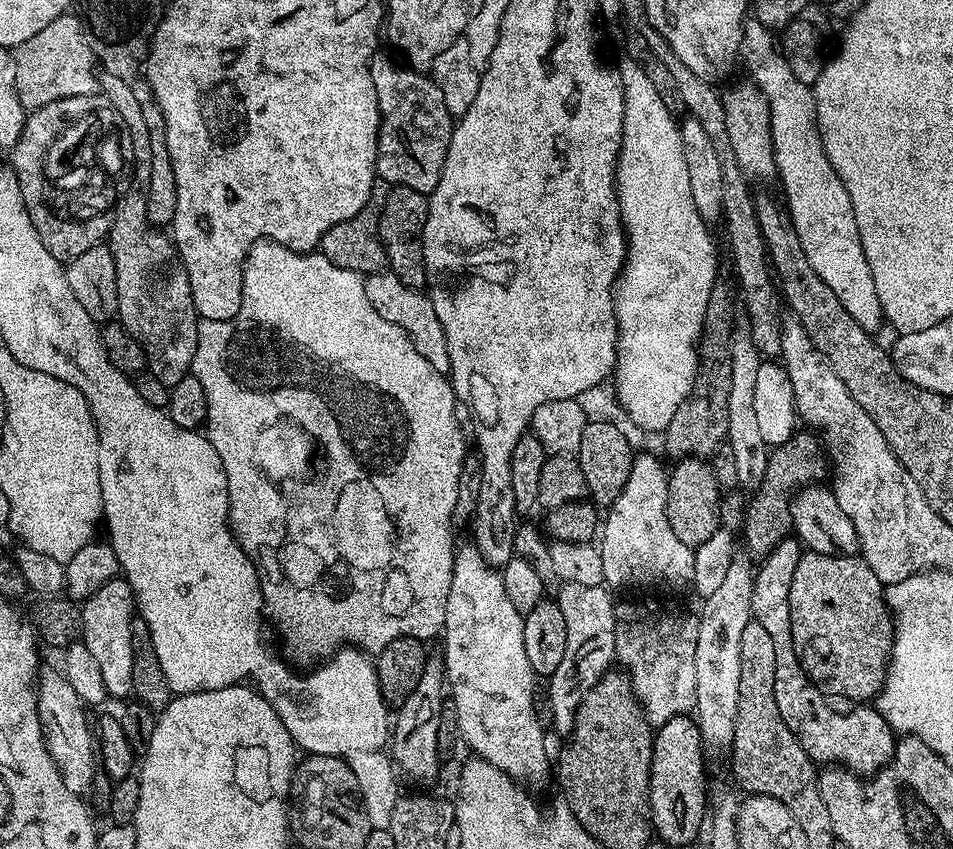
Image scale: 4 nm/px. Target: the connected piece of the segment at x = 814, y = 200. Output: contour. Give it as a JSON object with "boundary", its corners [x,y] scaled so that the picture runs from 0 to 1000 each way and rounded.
{"boundary":[[[785,26],[776,47],[779,75],[785,79],[790,95],[806,118],[810,135],[810,171],[818,216],[827,230],[825,246],[831,257],[832,269],[841,282],[842,292],[850,306],[850,313],[858,320],[858,327],[875,342],[879,356],[905,384],[916,393],[929,385],[925,356],[921,356],[921,342],[917,342],[917,323],[913,323],[913,309],[905,294],[905,280],[900,280],[900,261],[896,261],[896,243],[892,243],[892,229],[884,219],[884,210],[871,196],[856,143],[856,115],[853,105],[833,92],[833,82],[825,73],[822,60],[810,48],[811,39],[796,26]]]}

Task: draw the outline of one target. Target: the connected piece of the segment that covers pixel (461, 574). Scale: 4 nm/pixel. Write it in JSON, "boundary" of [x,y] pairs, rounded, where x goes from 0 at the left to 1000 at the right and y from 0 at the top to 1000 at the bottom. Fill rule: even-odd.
{"boundary":[[[491,638],[491,641],[485,642],[484,645],[482,642],[477,647],[477,653],[474,680],[472,681],[472,700],[468,704],[468,728],[466,729],[466,743],[464,746],[464,755],[466,754],[464,781],[468,797],[469,814],[476,824],[477,835],[481,836],[481,855],[484,857],[484,873],[488,878],[491,875],[499,885],[496,887],[503,894],[523,902],[523,907],[527,907],[532,914],[536,914],[538,919],[559,926],[558,923],[562,923],[566,919],[571,919],[574,914],[577,914],[577,895],[575,900],[575,876],[571,873],[571,857],[567,854],[566,846],[562,845],[562,824],[558,821],[560,793],[555,777],[552,775],[552,761],[548,756],[549,724],[539,714],[539,709],[535,709],[535,704],[531,704],[531,690],[529,689],[528,677],[517,665],[510,662],[510,657],[505,653],[504,647],[499,644],[498,640]]]}

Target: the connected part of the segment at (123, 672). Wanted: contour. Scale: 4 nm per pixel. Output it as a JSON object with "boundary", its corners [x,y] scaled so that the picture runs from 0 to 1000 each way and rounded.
{"boundary":[[[129,681],[118,682],[84,716],[86,757],[103,780],[107,803],[114,821],[139,820],[141,808],[141,766],[136,742],[141,729],[141,703],[139,691]]]}

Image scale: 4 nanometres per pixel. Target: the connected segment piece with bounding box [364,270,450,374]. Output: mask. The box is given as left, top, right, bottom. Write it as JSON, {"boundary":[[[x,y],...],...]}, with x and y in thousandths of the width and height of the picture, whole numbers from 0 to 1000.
{"boundary":[[[409,318],[389,322],[382,331],[382,340],[384,351],[388,351],[388,360],[392,360],[392,365],[397,365],[401,375],[405,375],[405,379],[418,383],[434,403],[434,412],[439,412],[439,417],[447,422],[447,426],[451,426],[455,436],[472,439],[468,393],[464,389],[464,379],[460,379],[460,370],[455,370],[455,360],[448,343],[426,337],[426,332],[422,332],[422,327],[418,327]]]}

